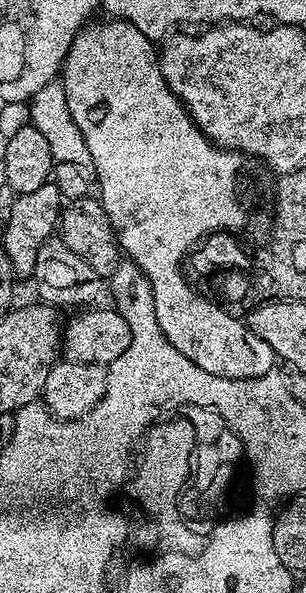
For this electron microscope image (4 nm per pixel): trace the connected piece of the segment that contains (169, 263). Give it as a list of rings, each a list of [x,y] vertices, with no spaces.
[[[111,19],[106,23],[108,25],[88,24],[80,29],[69,47],[67,58],[63,61],[61,80],[65,87],[65,97],[69,103],[69,111],[89,147],[90,164],[95,165],[93,177],[97,182],[97,197],[98,200],[103,202],[105,211],[109,215],[109,223],[115,229],[115,238],[119,241],[120,250],[130,260],[134,261],[135,266],[146,275],[153,291],[153,307],[157,311],[157,323],[161,327],[165,339],[169,339],[169,343],[173,343],[173,347],[177,347],[177,351],[181,351],[181,355],[185,355],[185,359],[189,359],[193,363],[197,363],[197,367],[225,379],[253,379],[270,373],[277,365],[273,347],[269,347],[269,343],[265,343],[265,339],[253,335],[250,327],[238,316],[227,314],[223,306],[203,298],[200,293],[192,295],[187,285],[183,281],[179,281],[179,265],[175,265],[175,261],[179,261],[183,249],[189,248],[191,241],[195,241],[195,237],[199,237],[199,233],[203,233],[207,229],[215,229],[215,225],[223,225],[227,221],[227,157],[223,157],[219,146],[214,145],[195,126],[195,121],[191,118],[187,108],[183,106],[178,95],[169,87],[169,83],[163,77],[163,72],[159,66],[159,53],[156,44],[145,35],[141,35],[141,31],[137,31],[137,27],[133,27],[127,21]]]

